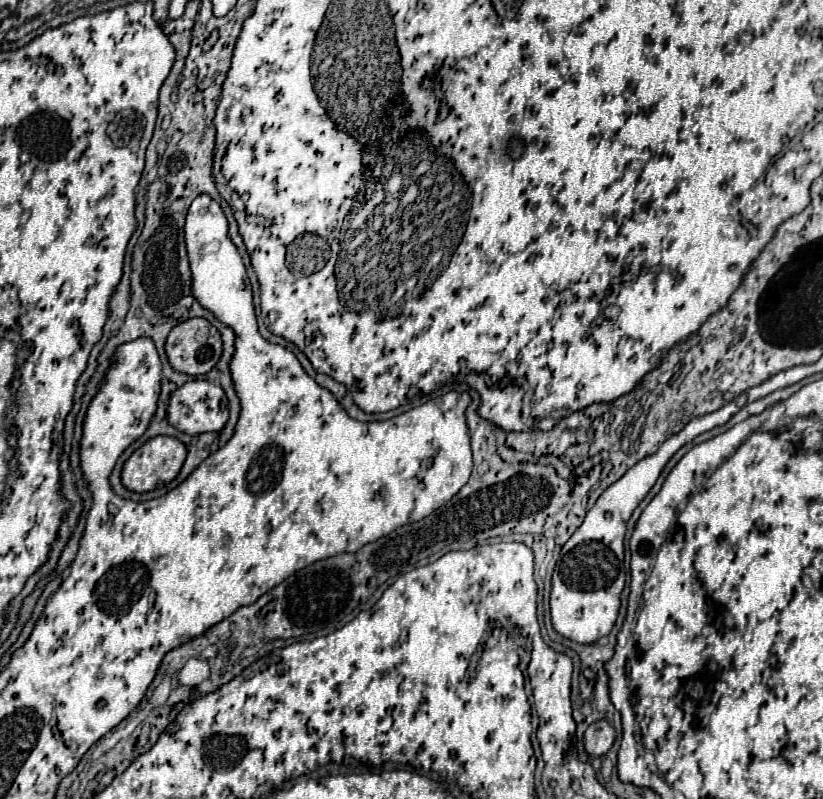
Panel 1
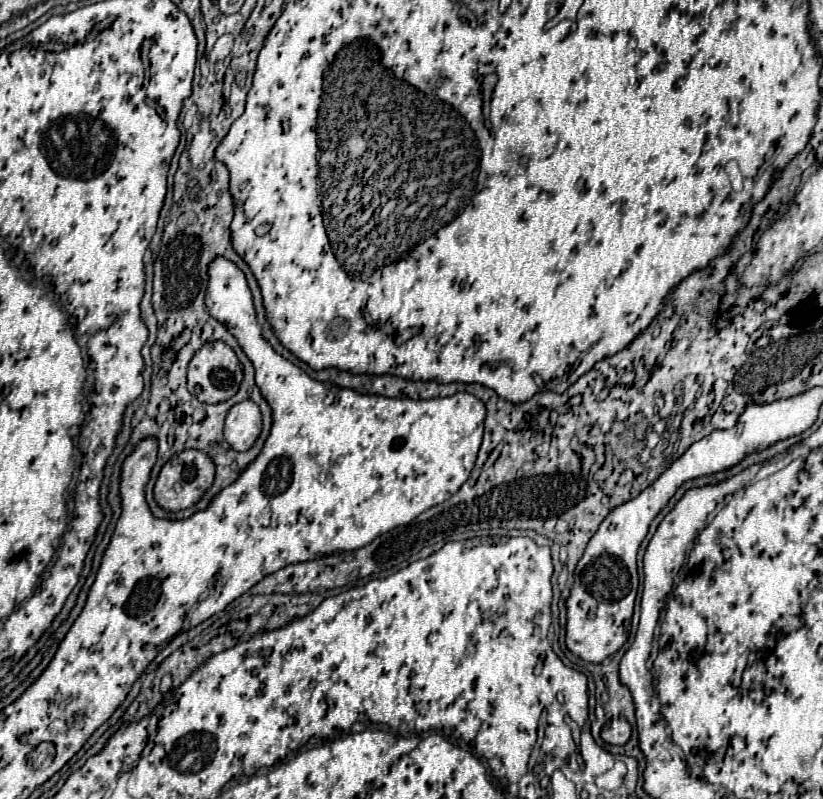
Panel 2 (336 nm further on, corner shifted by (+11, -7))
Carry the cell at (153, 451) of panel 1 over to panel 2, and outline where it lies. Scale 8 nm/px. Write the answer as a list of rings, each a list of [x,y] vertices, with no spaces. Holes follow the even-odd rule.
[[[185,449],[179,455],[173,455],[159,471],[159,477],[153,487],[155,501],[167,509],[167,511],[179,511],[195,505],[201,495],[209,489],[209,483],[213,483],[213,461],[209,455],[197,449]]]

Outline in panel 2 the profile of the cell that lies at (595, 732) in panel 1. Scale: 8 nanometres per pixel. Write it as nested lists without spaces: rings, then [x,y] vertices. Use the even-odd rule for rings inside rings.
[[[611,719],[601,729],[601,739],[609,745],[625,745],[631,737],[631,725],[625,719]]]

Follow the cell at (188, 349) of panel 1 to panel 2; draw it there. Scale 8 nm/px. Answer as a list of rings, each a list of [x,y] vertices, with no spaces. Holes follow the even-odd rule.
[[[207,341],[189,361],[187,369],[187,389],[193,397],[197,397],[201,403],[219,403],[229,397],[233,397],[241,385],[243,369],[233,349],[221,341]]]

